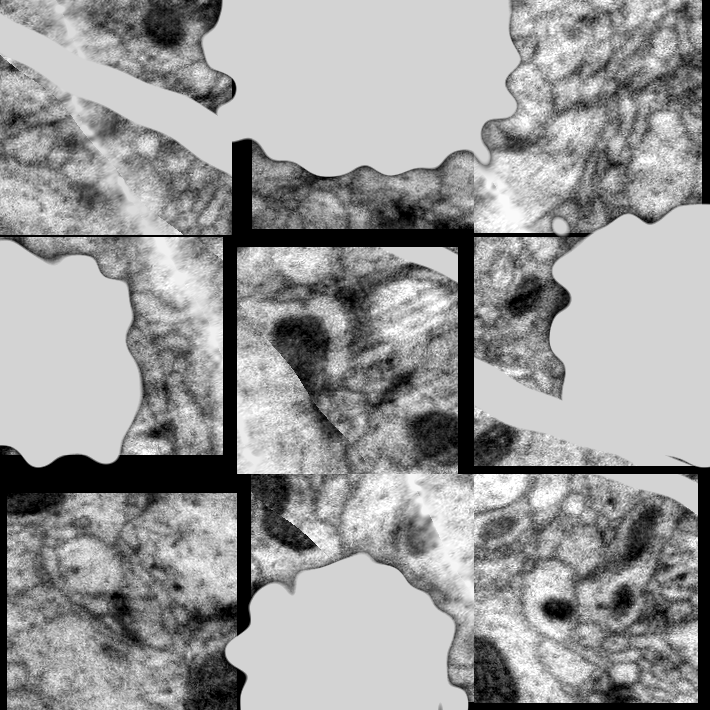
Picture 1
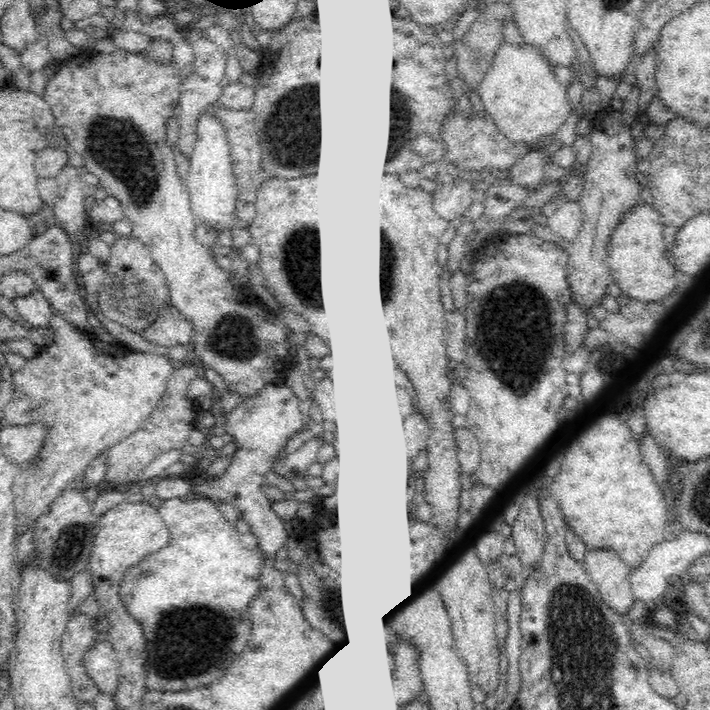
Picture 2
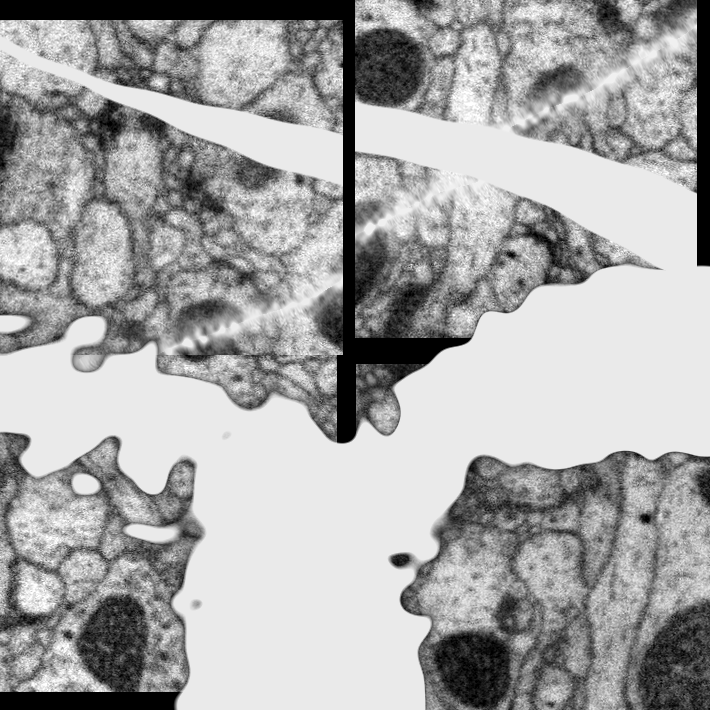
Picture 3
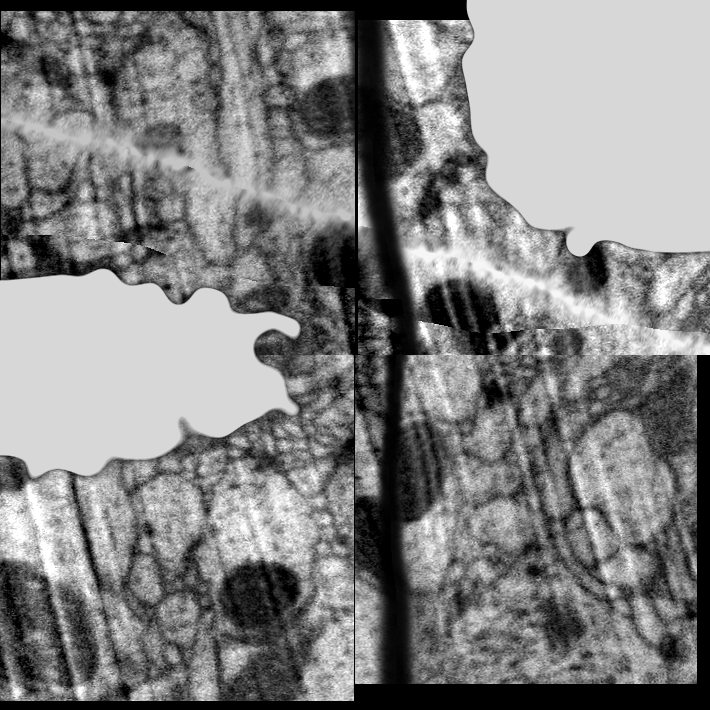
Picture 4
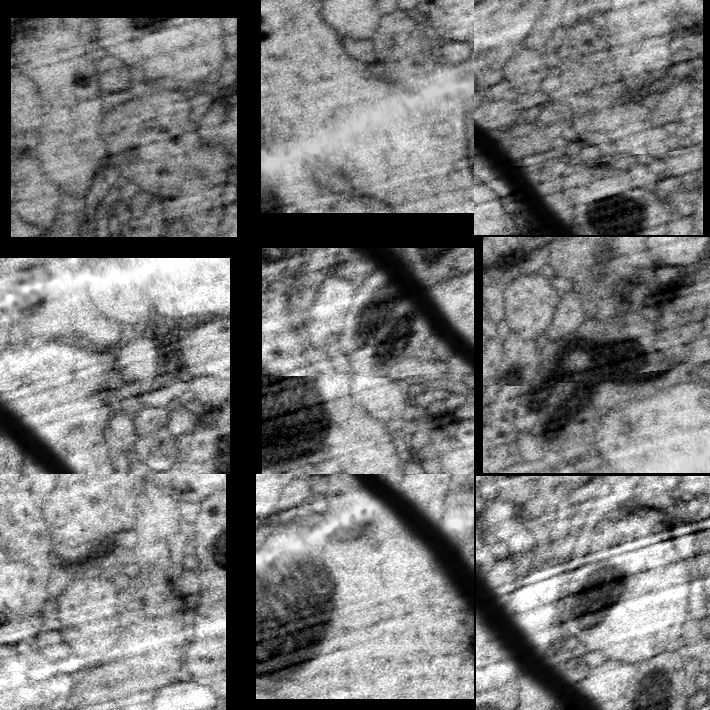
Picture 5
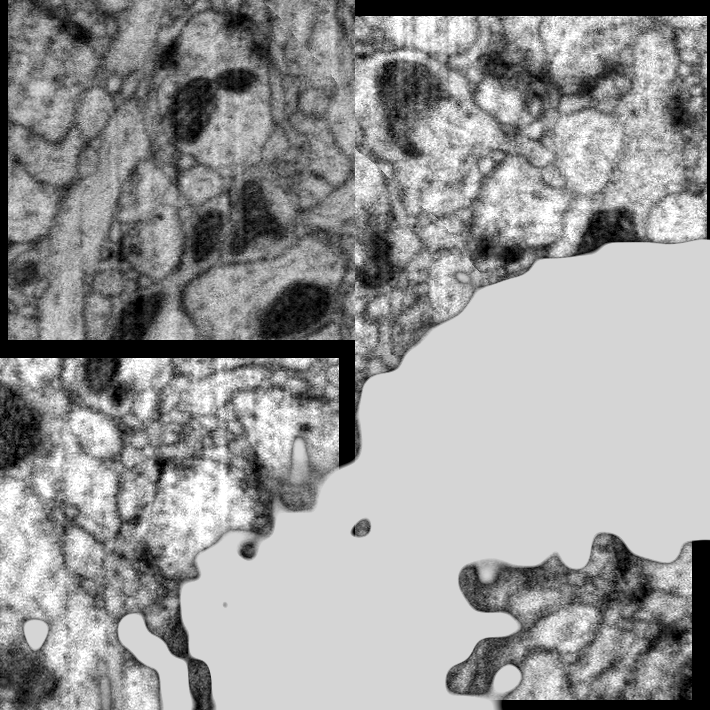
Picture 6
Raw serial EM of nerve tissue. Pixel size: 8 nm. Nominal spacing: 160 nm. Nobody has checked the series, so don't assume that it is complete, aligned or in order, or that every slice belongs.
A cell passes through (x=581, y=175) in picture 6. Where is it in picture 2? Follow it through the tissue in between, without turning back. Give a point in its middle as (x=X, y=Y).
(x=638, y=259)

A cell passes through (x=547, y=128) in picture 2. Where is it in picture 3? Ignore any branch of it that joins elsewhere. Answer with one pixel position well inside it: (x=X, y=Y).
(x=240, y=57)

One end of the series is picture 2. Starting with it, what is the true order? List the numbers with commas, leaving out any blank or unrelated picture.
2, 3, 4, 6, 5, 1

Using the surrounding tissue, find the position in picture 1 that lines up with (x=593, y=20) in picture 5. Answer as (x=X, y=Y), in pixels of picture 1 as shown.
(x=618, y=188)

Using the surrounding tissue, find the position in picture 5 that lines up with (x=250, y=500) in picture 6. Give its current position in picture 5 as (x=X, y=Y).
(x=509, y=226)

